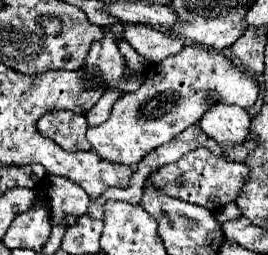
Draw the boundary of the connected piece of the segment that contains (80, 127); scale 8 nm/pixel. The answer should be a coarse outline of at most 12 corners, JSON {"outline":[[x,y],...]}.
{"outline":[[46,112],[38,130],[66,152],[90,150],[86,118]]}

